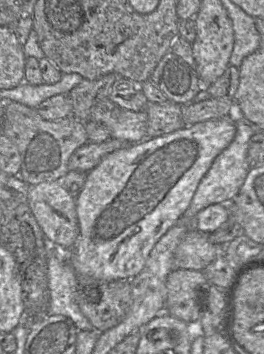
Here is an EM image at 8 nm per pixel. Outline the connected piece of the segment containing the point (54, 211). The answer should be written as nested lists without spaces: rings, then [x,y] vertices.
[[[57,181],[30,185],[27,204],[49,242],[67,250],[75,245],[79,235],[76,198]]]

